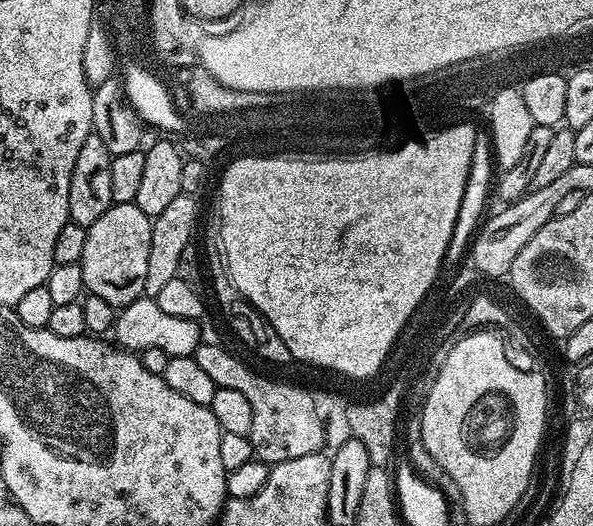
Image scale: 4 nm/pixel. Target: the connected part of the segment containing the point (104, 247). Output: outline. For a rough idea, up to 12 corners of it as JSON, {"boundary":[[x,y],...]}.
{"boundary":[[116,203],[86,228],[89,294],[121,309],[144,292],[151,216]]}

